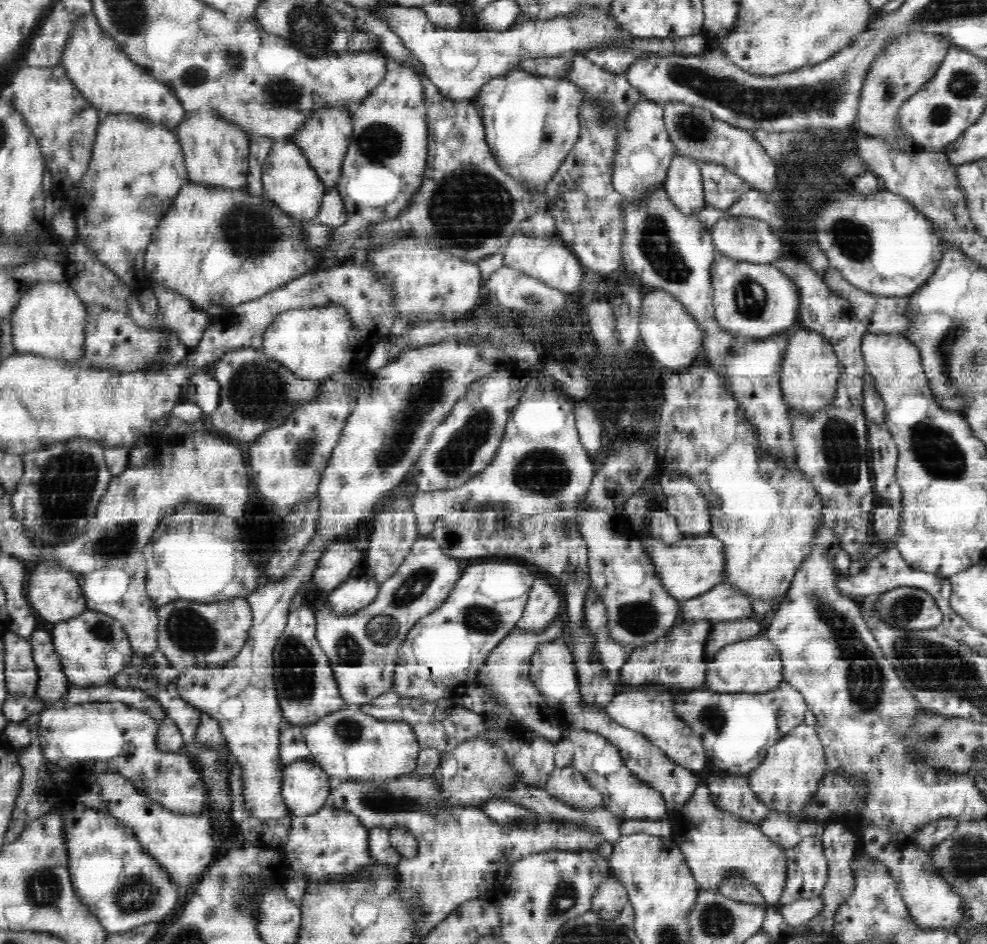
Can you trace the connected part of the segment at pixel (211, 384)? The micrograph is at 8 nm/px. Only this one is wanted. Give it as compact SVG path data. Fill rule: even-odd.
M198 370L198 374L194 373L190 377L188 386L194 386L194 388L186 388L186 398L192 400L202 409L204 416L210 418L215 408L219 406L219 382L204 370Z

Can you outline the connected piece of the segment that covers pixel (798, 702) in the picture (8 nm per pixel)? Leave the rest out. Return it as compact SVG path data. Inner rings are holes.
M782 681L776 688L765 693L748 694L722 693L721 691L694 690L682 696L676 696L676 712L690 728L698 733L706 749L707 757L716 768L730 772L735 777L744 777L749 772L760 766L762 759L768 754L770 746L774 746L778 739L788 734L799 723L804 722L804 714L809 709L808 703L801 691L796 690L791 684Z

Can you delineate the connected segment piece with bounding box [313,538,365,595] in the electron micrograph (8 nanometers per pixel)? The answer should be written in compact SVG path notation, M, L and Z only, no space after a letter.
M343 538L336 540L332 546L328 546L326 554L323 554L313 574L316 590L326 595L340 586L352 574L352 569L356 568L358 560L364 560L365 553L360 554L360 552L365 551L358 546L352 546Z

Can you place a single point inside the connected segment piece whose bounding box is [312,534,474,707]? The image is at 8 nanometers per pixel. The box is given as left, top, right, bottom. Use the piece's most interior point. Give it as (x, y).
(362, 648)

